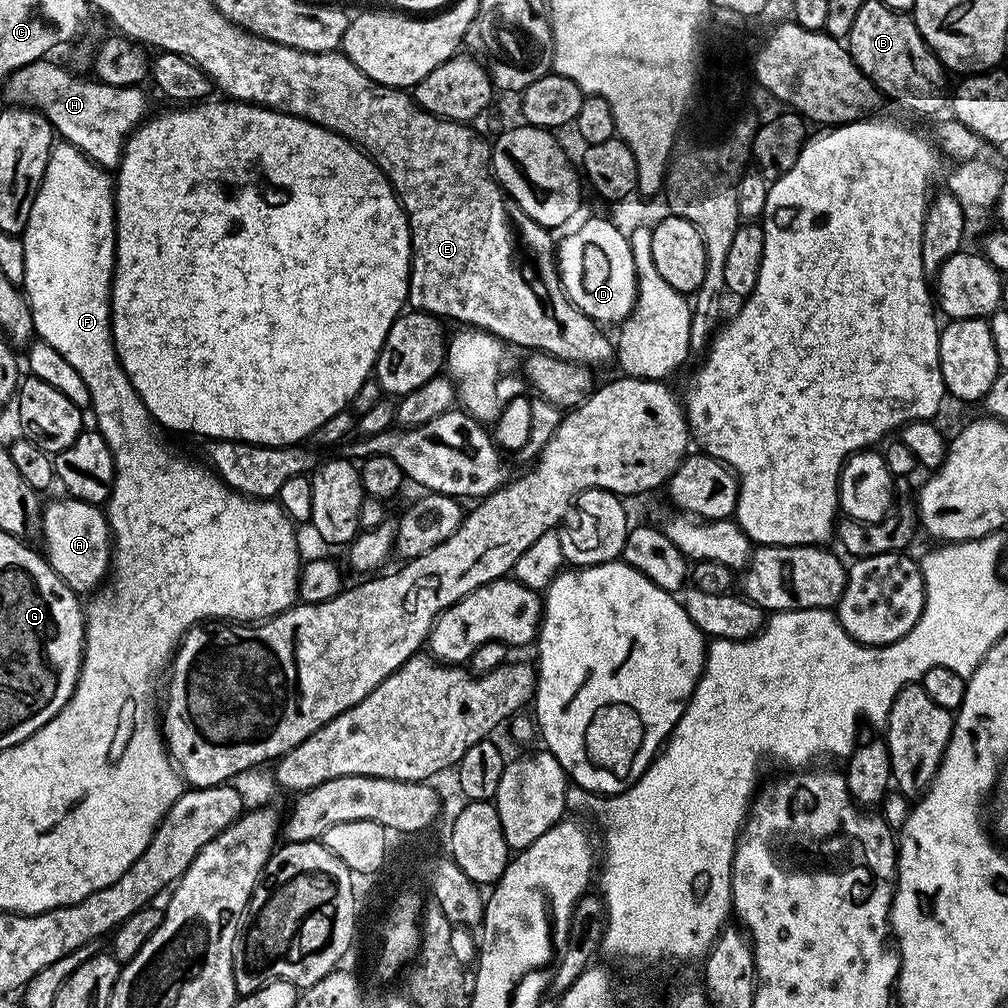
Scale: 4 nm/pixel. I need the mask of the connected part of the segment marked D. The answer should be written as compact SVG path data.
M608 218L603 220L584 220L564 241L557 243L554 248L556 265L560 274L560 284L567 298L580 312L586 314L596 323L619 325L628 319L635 306L637 276L634 258L628 238L612 224Z

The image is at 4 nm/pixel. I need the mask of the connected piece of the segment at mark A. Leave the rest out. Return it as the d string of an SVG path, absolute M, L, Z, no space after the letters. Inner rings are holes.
M63 498L52 500L43 505L39 531L44 532L44 548L48 565L77 594L91 593L101 587L102 581L109 575L112 559L112 537L108 531L108 517L97 505L87 504L81 500Z

